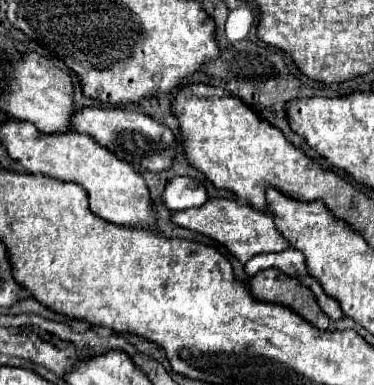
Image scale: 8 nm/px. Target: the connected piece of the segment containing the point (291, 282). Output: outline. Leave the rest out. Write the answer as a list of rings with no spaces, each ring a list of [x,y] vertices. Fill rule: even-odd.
[[[260,271],[250,279],[250,291],[258,301],[280,303],[300,313],[308,323],[318,329],[328,329],[330,319],[322,315],[318,301],[310,295],[308,287],[302,287],[298,279],[290,279],[290,275],[282,275],[282,271]]]

